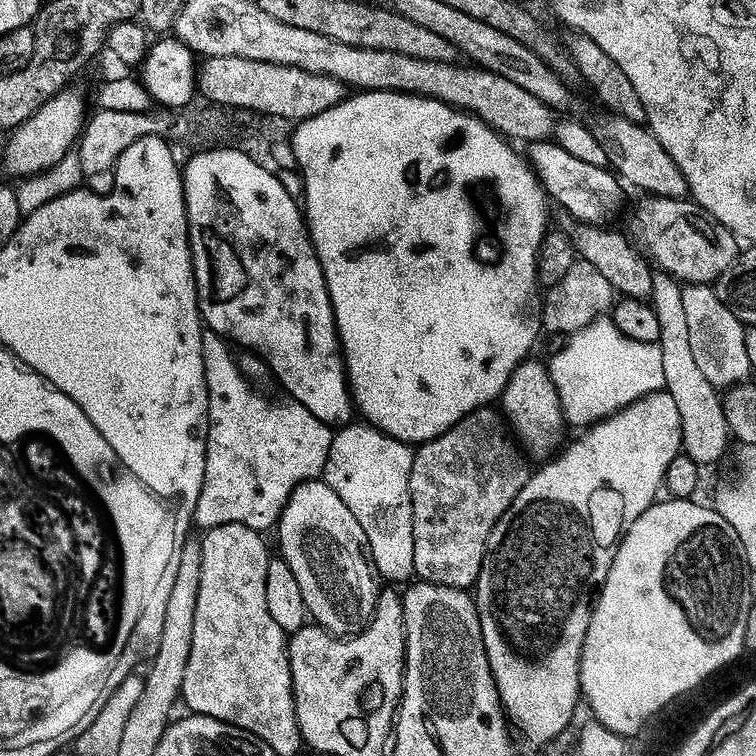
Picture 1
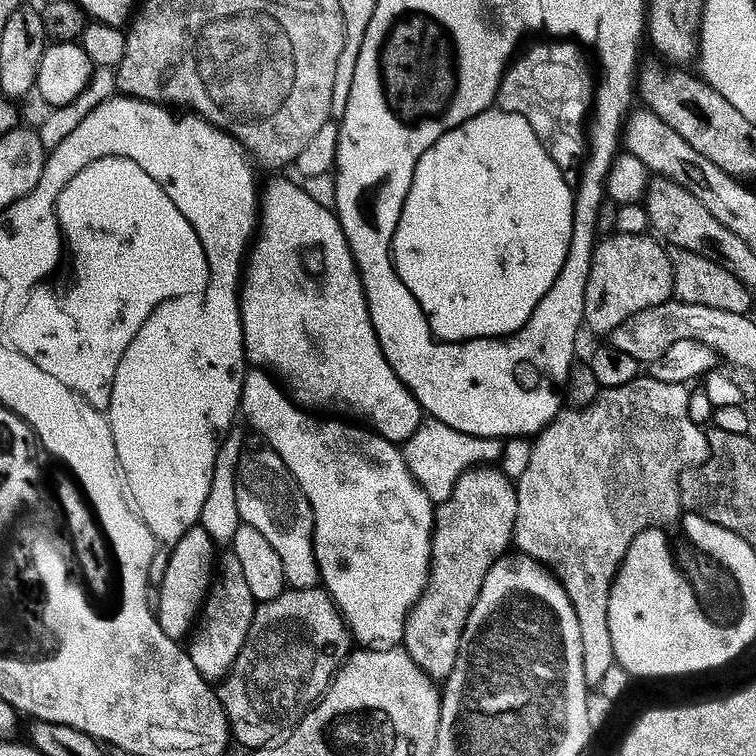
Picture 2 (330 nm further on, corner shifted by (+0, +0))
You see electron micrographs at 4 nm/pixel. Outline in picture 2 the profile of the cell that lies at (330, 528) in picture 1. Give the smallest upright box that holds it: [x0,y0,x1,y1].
[236,442,320,588]

